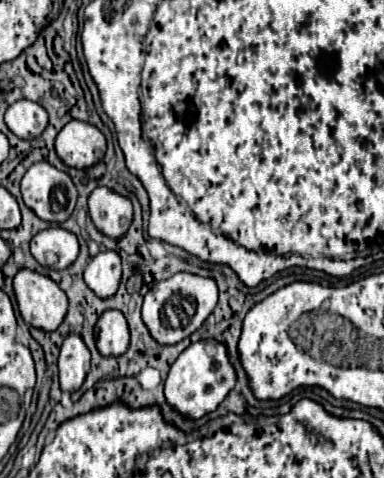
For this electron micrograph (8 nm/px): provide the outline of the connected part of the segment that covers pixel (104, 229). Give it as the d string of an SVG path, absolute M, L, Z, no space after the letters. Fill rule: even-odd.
M96 187L92 191L88 209L96 229L110 239L120 239L132 223L130 199L110 191L108 187Z

